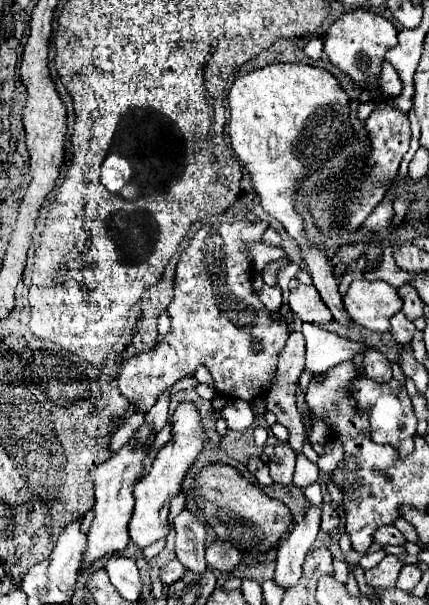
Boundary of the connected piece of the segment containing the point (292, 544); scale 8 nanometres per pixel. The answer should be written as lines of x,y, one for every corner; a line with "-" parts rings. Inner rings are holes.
310,505
300,519
298,527
292,527
288,539
280,543
276,557
274,581
282,587
292,587
302,575
302,563
320,531
320,505

